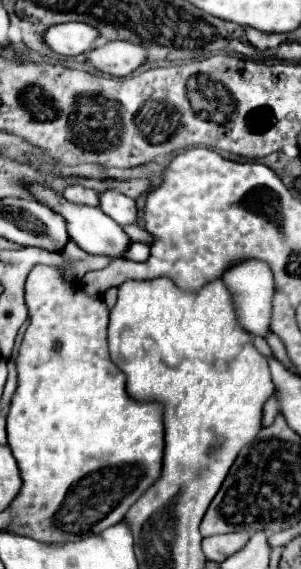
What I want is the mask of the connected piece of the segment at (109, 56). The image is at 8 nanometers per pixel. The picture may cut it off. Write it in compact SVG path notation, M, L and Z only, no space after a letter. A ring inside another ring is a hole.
M106 42L86 52L86 62L110 76L128 76L146 60L146 48L128 42Z

